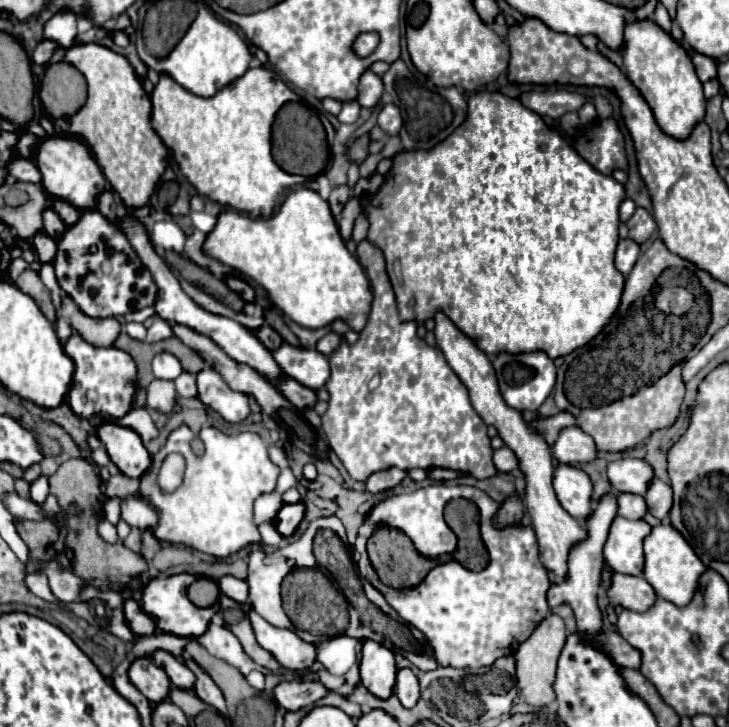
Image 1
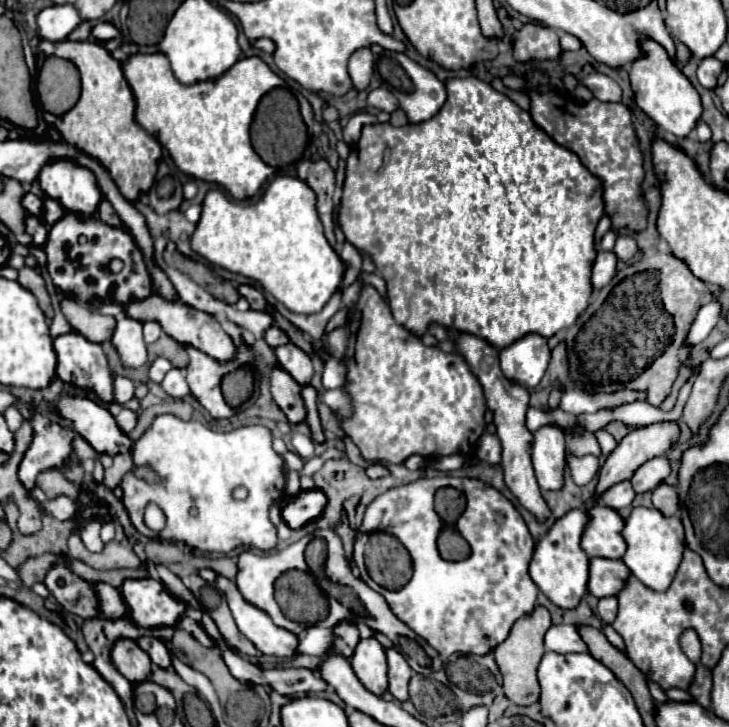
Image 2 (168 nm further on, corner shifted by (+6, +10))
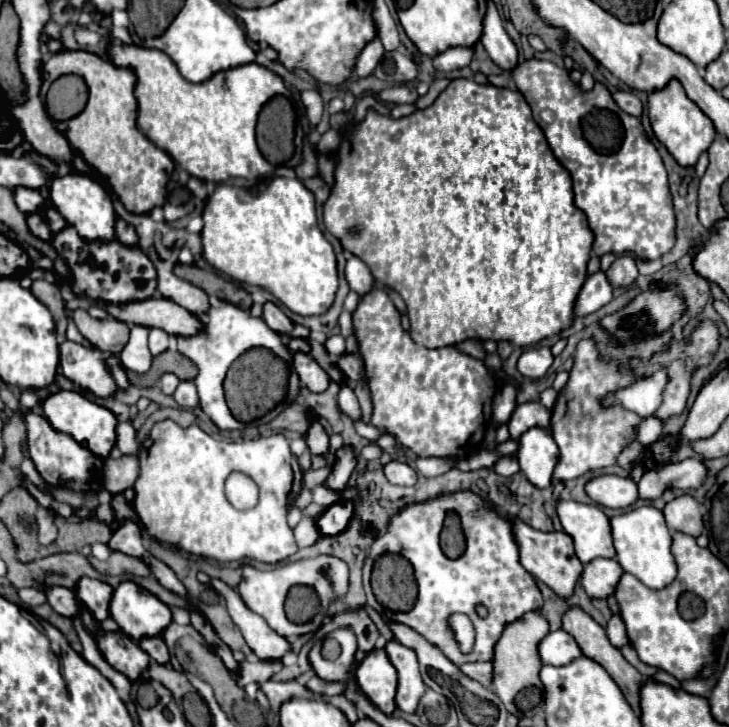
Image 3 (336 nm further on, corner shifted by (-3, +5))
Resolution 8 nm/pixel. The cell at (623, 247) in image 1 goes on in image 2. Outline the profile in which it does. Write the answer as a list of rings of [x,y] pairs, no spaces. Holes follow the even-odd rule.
[[[604,250],[598,252],[594,268],[592,268],[594,292],[598,292],[602,286],[606,286],[606,282],[610,282],[610,278],[614,278],[616,264],[618,264],[618,258],[614,252],[604,252]]]

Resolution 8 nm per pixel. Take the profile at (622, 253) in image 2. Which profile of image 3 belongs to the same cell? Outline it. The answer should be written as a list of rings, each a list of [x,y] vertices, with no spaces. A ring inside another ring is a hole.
[[[621,255],[615,263],[605,271],[611,287],[629,287],[637,279],[635,259],[629,255]]]

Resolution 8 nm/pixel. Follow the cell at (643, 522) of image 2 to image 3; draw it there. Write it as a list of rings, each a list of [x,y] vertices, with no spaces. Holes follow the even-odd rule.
[[[643,505],[633,511],[611,517],[609,523],[615,545],[615,561],[623,567],[625,573],[635,575],[651,589],[663,589],[667,587],[667,583],[671,583],[671,579],[675,579],[677,571],[675,571],[675,559],[671,555],[671,533],[659,509]]]

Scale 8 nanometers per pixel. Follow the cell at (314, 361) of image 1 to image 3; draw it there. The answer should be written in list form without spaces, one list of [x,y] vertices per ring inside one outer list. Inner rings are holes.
[[[295,353],[293,367],[301,379],[301,385],[305,385],[313,393],[323,393],[329,387],[329,375],[319,367],[319,363],[307,355],[307,353]]]

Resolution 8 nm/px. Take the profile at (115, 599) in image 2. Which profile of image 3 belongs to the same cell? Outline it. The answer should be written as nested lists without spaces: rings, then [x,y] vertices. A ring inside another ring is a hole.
[[[81,577],[75,585],[75,595],[81,595],[81,603],[95,615],[95,619],[105,621],[109,617],[109,601],[113,595],[113,589],[97,579]]]

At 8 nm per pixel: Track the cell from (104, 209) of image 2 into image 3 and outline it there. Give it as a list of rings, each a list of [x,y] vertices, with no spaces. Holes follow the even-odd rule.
[[[117,219],[117,223],[115,223],[115,237],[117,237],[119,243],[123,243],[127,247],[135,247],[137,245],[135,229],[129,223],[125,223],[123,219]]]

